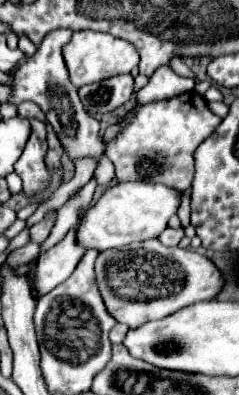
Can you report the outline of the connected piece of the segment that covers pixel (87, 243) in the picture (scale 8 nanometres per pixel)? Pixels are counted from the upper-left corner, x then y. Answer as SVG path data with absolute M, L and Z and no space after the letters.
M126 182L110 186L96 204L88 208L78 230L76 242L82 248L94 248L98 252L108 248L122 248L136 240L158 238L158 234L166 228L166 222L172 214L176 214L180 204L180 194L168 186L150 184L150 182Z

